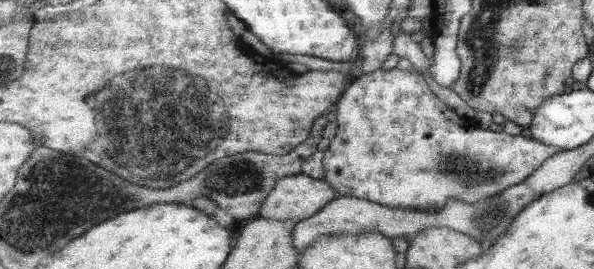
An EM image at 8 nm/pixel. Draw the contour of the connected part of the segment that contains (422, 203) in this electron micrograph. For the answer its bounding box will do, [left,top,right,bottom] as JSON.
[324,67,565,211]

